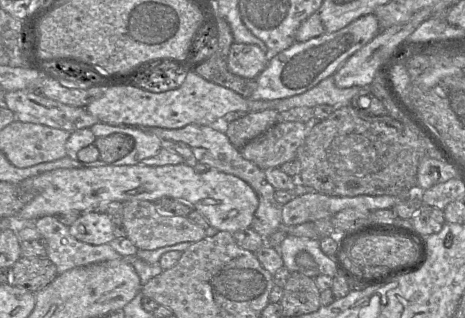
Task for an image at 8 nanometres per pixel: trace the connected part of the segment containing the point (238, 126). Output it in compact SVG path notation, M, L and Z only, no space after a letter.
M274 109L251 112L229 122L225 134L236 148L241 149L278 122L279 113Z

